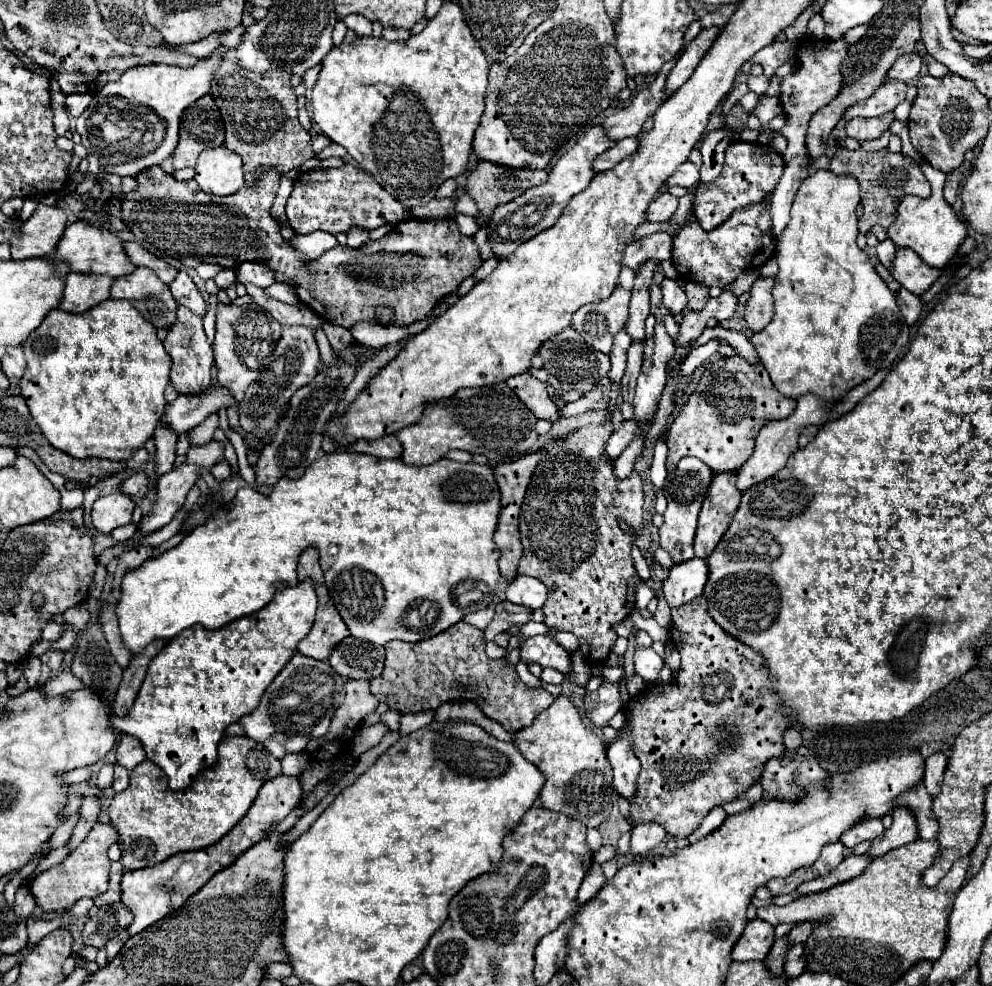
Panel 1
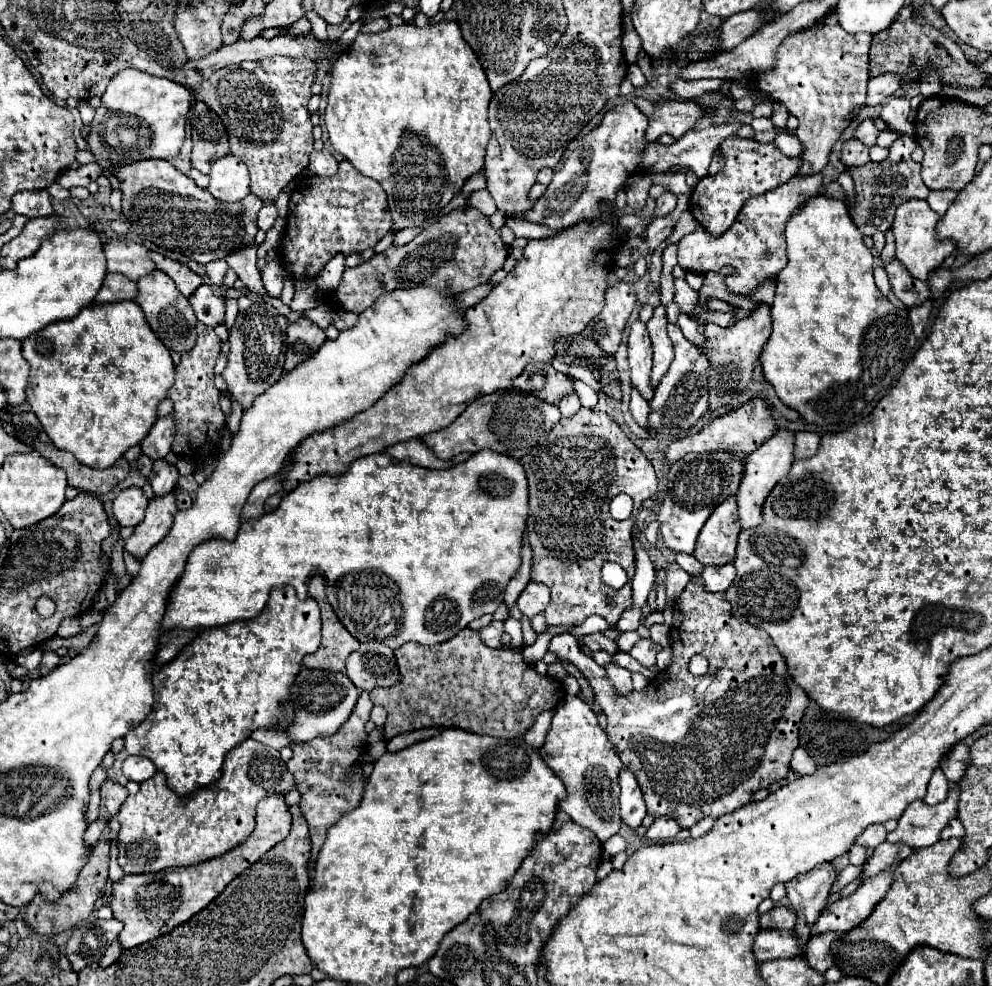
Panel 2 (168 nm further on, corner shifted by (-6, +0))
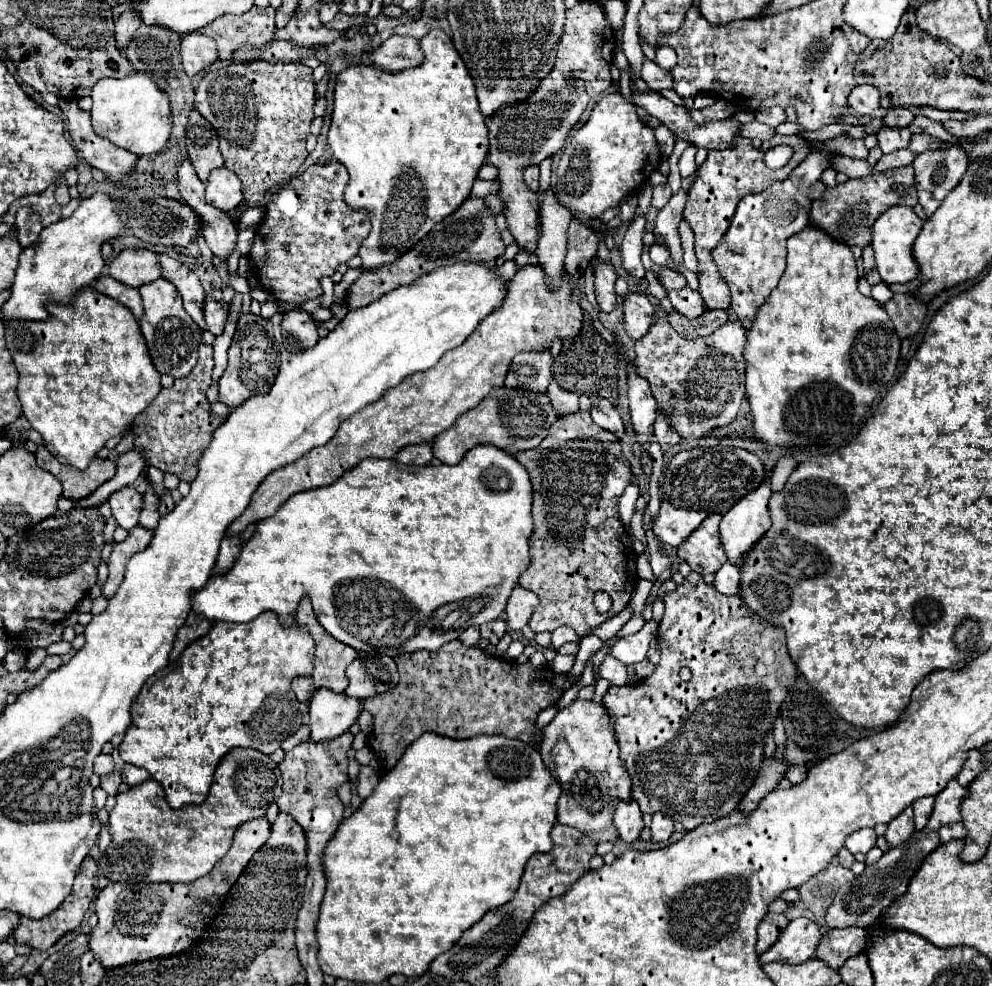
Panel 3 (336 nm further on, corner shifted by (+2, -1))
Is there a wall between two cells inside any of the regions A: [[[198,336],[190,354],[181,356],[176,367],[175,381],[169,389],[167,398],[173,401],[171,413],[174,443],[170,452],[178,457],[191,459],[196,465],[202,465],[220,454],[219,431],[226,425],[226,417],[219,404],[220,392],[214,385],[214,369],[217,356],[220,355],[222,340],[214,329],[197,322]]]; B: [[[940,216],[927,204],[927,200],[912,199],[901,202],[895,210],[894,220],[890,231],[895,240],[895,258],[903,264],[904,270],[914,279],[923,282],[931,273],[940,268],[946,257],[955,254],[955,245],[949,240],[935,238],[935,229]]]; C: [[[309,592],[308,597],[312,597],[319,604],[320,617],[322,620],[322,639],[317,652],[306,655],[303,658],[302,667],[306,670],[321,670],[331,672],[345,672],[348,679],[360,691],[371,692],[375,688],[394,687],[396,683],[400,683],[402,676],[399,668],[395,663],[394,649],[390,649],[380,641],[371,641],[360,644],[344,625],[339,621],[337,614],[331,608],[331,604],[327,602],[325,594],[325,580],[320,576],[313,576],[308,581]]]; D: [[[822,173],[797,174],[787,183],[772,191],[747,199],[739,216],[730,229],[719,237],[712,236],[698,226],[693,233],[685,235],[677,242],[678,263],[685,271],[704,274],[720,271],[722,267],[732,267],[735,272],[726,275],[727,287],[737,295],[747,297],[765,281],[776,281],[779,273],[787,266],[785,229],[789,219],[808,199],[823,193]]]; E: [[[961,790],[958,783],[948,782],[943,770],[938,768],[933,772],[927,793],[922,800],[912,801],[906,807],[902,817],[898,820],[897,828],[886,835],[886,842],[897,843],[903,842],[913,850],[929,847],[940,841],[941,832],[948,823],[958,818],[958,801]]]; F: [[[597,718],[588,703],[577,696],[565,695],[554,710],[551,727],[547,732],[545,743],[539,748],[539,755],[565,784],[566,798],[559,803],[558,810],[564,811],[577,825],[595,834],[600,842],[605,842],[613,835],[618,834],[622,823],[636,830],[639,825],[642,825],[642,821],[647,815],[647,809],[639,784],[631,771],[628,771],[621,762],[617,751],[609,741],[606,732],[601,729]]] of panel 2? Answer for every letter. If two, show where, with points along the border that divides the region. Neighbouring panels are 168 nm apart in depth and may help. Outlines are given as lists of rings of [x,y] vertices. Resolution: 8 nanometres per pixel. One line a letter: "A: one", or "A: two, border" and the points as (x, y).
A: one
B: one
C: two, border (360, 644), (346, 659), (344, 671)
D: one
E: two, border (950, 782), (946, 797), (937, 804), (926, 804), (921, 800)
F: two, border (624, 767), (618, 773), (617, 779), (619, 786), (619, 815), (622, 822)

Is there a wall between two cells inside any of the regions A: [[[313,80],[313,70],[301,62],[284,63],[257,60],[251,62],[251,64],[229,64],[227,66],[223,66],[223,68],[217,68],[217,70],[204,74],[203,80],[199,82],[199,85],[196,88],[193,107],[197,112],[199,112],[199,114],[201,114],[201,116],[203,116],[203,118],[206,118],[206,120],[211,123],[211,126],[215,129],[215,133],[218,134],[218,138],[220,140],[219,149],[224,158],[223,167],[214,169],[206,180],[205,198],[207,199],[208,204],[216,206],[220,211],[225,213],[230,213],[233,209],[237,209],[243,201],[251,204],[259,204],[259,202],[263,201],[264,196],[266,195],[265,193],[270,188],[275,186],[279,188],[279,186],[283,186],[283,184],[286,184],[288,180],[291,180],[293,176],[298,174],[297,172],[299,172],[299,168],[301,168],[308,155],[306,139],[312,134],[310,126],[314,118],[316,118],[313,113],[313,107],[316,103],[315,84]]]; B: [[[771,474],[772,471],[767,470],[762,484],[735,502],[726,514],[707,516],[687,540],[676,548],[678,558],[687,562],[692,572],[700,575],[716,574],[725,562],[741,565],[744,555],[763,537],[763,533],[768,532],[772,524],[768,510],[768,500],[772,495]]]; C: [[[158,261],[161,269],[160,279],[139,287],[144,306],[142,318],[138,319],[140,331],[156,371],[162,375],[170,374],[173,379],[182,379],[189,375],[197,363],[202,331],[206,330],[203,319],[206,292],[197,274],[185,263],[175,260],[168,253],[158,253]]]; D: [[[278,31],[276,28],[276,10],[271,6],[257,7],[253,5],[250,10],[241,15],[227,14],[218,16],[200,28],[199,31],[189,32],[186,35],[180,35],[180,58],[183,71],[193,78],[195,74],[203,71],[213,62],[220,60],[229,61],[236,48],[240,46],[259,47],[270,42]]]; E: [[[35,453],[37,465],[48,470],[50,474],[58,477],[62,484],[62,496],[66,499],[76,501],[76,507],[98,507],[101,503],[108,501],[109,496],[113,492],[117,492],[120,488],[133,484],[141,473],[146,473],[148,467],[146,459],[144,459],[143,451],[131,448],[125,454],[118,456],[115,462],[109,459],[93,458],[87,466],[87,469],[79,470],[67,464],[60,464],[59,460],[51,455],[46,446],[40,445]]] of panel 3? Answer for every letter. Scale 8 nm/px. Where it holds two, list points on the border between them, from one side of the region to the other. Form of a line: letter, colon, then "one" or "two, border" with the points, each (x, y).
A: two, border (223, 165), (230, 169), (241, 182), (241, 192), (244, 200)
B: two, border (722, 515), (718, 527), (719, 543), (728, 561)
C: two, border (161, 277), (164, 277), (174, 287), (181, 298), (181, 303), (186, 313), (201, 331)
D: two, border (198, 32), (205, 33), (214, 41), (219, 57)
E: two, border (115, 462), (114, 475), (88, 495), (76, 501)

